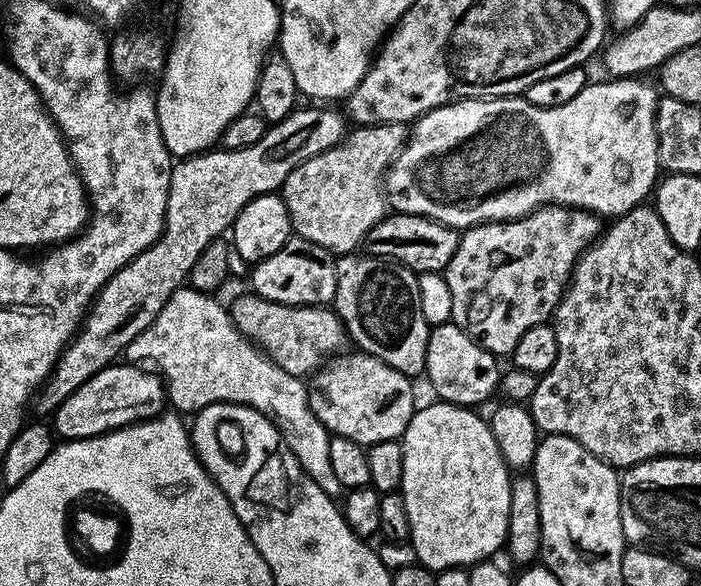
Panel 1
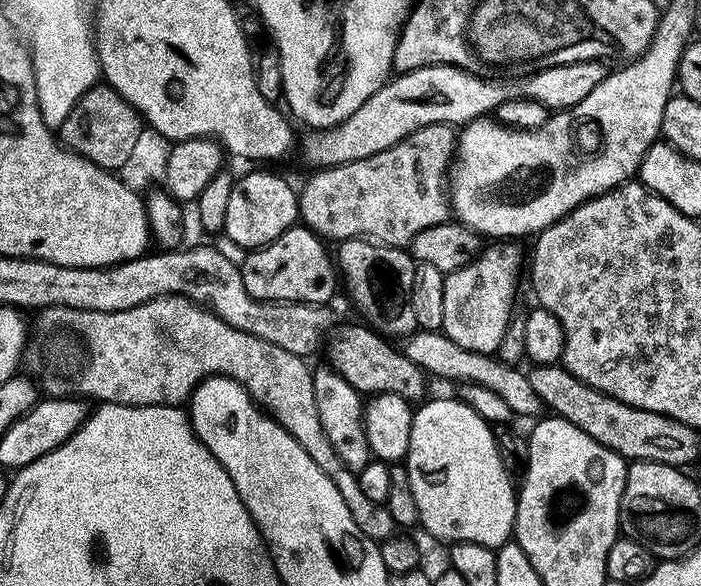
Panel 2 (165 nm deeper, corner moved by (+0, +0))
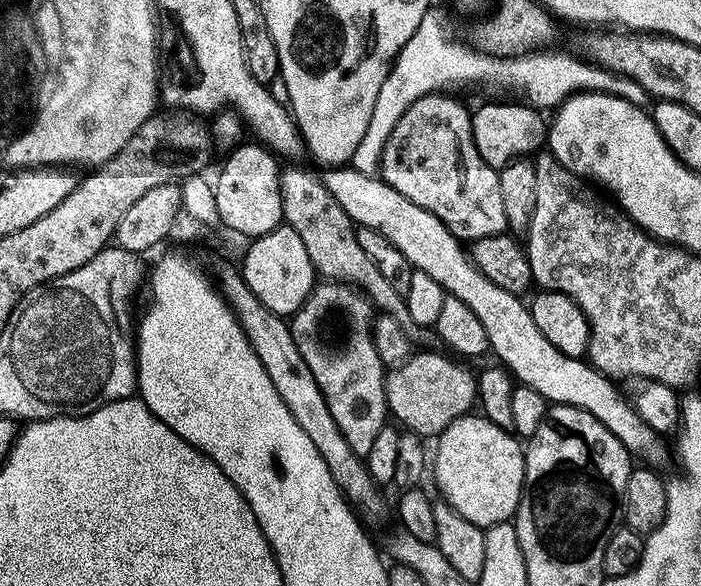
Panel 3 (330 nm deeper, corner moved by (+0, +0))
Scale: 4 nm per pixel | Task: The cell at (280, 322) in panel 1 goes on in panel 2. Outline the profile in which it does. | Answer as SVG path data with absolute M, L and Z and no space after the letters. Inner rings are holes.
M364 322L359 323L353 328L337 327L327 337L327 363L332 371L338 372L343 380L350 382L350 386L354 386L354 390L361 394L385 392L398 394L410 402L419 401L426 392L425 371L412 362L399 347L395 348L392 345L395 343L385 339L376 328Z

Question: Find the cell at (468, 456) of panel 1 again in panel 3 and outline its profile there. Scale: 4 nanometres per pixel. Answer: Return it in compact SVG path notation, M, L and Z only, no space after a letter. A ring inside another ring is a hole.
M469 414L440 433L435 444L430 472L436 475L443 503L483 529L515 517L524 490L524 448L509 429L494 426L483 414Z

